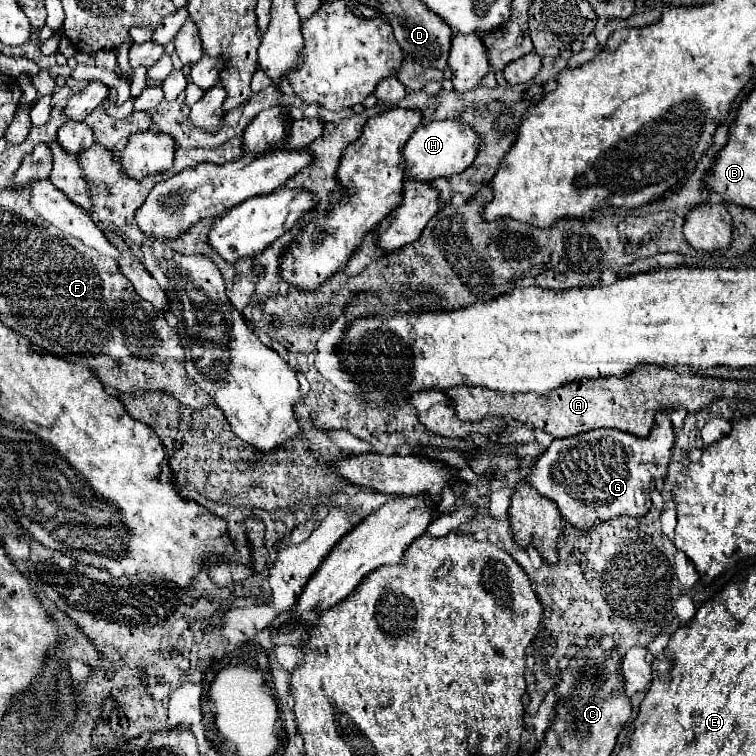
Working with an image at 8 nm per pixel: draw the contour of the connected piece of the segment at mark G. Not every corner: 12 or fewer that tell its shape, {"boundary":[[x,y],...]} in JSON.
{"boundary":[[675,435],[553,439],[523,481],[579,529],[643,517]]}

